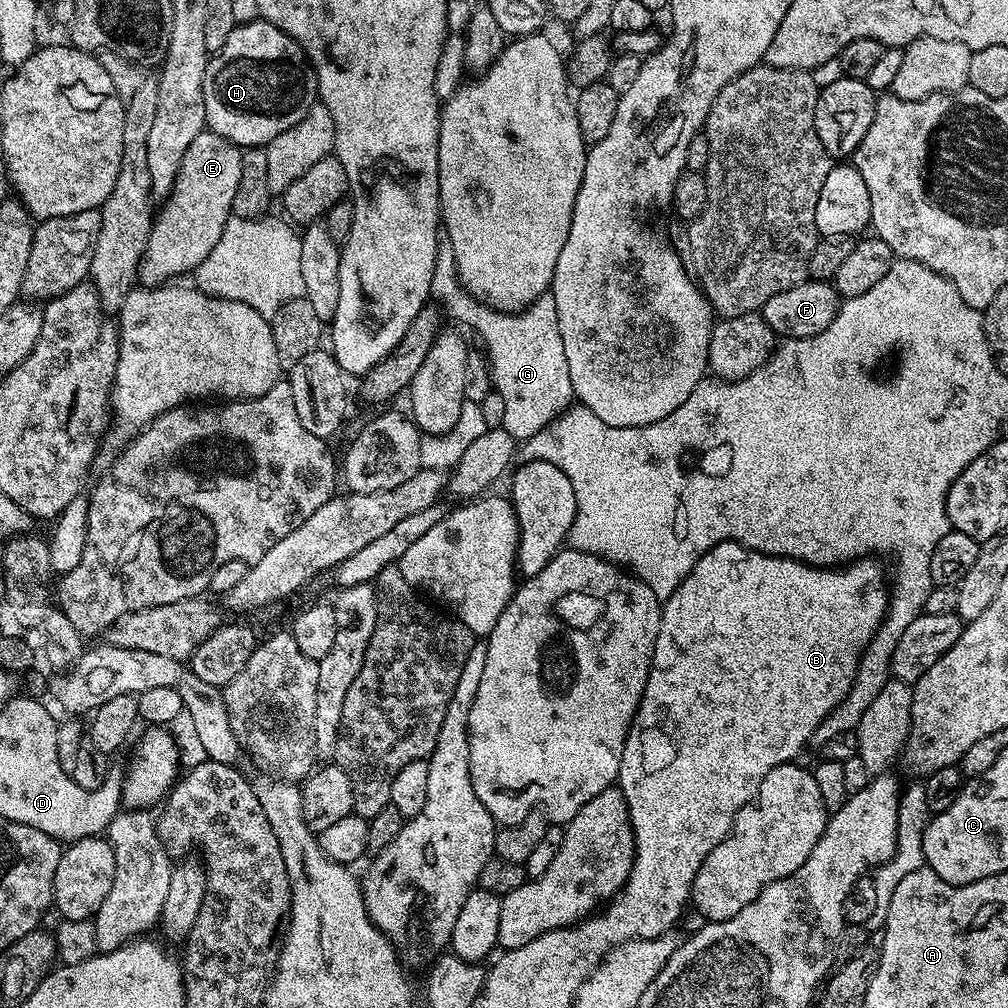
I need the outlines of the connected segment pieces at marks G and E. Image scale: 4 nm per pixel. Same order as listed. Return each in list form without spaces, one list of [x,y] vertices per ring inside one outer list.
[[[448,236],[439,237],[438,254],[431,273],[431,299],[441,311],[460,324],[472,328],[486,344],[485,355],[491,370],[493,389],[505,399],[503,427],[518,442],[544,429],[573,403],[573,386],[559,333],[558,312],[551,293],[544,293],[518,313],[500,312],[473,298],[461,285]]]
[[[207,130],[200,132],[198,138],[194,138],[194,142],[190,142],[186,154],[182,154],[182,166],[178,166],[172,193],[159,205],[158,211],[155,213],[144,257],[140,260],[138,280],[141,285],[167,285],[169,282],[175,281],[172,279],[182,275],[183,272],[195,273],[199,264],[206,260],[206,256],[217,245],[228,217],[232,215],[234,190],[238,190],[238,178],[242,175],[240,154],[241,149],[237,145],[231,144],[226,138]]]

